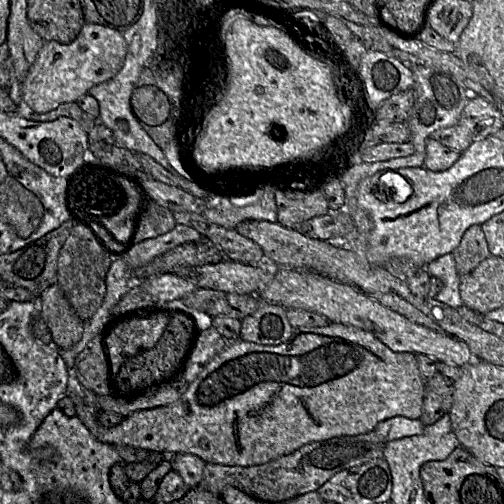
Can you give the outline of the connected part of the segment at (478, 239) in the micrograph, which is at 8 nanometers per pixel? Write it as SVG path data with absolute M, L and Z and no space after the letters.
M471 225L452 254L460 277L472 272L486 259L490 253L481 225Z

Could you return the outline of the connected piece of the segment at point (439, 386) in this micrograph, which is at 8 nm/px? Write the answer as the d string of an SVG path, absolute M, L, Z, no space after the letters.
M437 372L425 379L422 414L419 420L427 426L449 414L454 392L454 381L441 373Z

